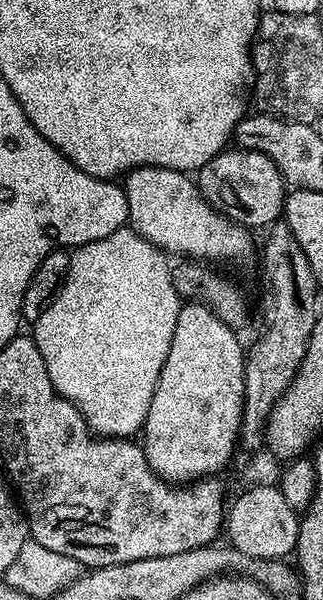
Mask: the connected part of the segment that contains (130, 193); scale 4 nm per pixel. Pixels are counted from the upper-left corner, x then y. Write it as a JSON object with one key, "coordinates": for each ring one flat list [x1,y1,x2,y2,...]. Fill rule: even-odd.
{"coordinates":[[136,167,124,179,124,190,128,197,129,226,140,237,152,241,161,251,174,257,185,257,190,261,205,261,211,265,226,265,222,263,238,263,250,254,255,254,256,245,250,240,251,232,242,224,223,215,221,210,213,207,202,195,197,182,185,171,173,171,163,167]]}

